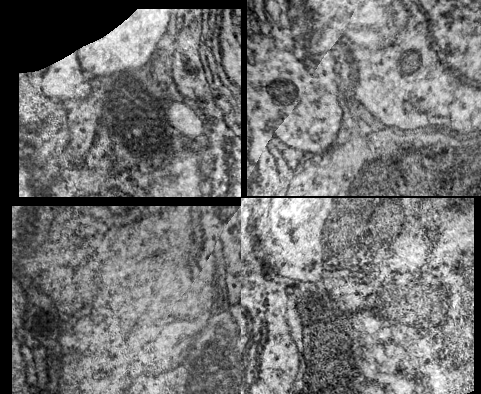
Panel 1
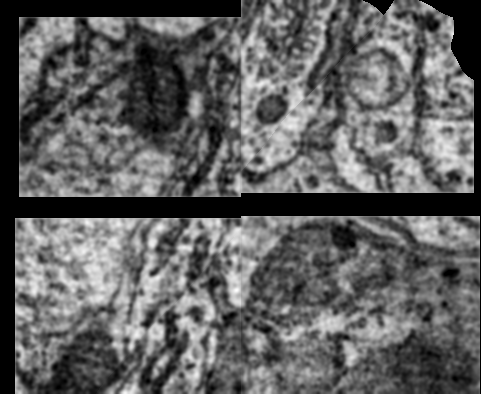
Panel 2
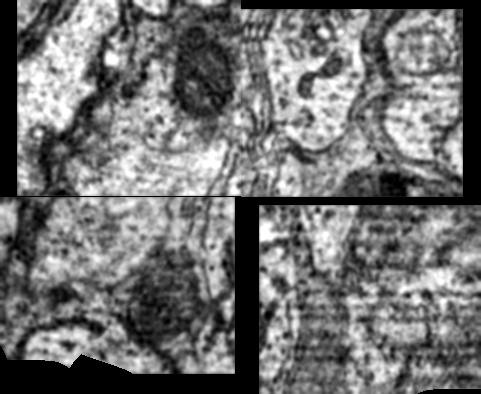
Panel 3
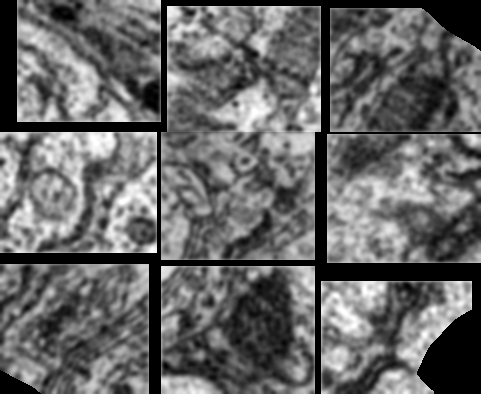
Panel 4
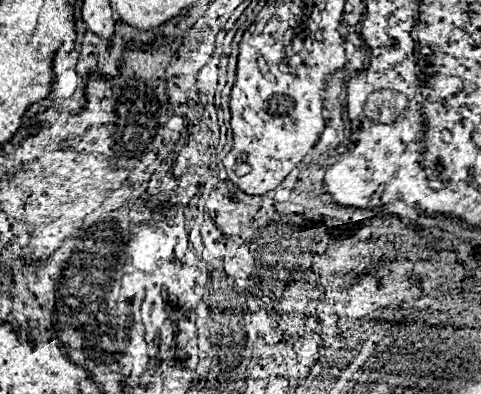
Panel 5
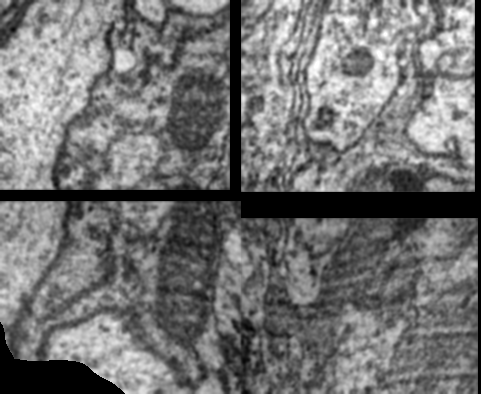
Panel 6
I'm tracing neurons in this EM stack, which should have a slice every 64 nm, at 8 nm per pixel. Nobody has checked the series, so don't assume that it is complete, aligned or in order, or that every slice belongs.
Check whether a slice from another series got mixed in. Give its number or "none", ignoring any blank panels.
none

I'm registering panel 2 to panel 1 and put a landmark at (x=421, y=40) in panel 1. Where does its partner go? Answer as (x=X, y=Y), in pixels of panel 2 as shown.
(x=403, y=118)

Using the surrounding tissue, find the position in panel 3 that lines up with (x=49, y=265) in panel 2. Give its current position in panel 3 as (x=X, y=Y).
(x=100, y=220)

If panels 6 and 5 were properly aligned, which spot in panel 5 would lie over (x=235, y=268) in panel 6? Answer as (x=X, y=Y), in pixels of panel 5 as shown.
(x=144, y=272)

